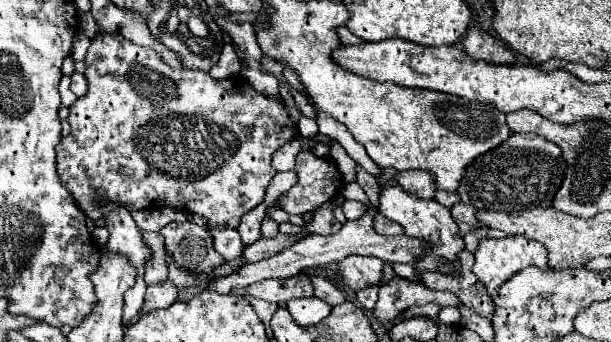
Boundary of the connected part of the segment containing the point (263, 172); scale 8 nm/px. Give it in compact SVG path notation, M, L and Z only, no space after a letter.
M104 34L100 38L92 40L92 46L86 52L84 58L84 76L88 82L88 92L86 96L78 98L72 106L70 106L70 134L66 138L62 138L62 142L56 148L58 154L58 176L62 180L62 184L66 186L66 190L72 194L74 204L80 206L80 210L92 210L98 208L104 202L122 202L128 204L132 212L136 210L146 210L146 208L176 208L176 210L186 210L186 212L194 212L200 216L208 218L210 226L230 226L230 228L238 228L242 214L246 214L248 210L256 208L258 204L264 202L264 192L266 186L270 184L270 180L274 178L274 168L270 166L270 158L272 154L284 146L286 142L290 142L296 134L298 134L298 126L292 120L290 112L286 110L286 106L282 104L282 100L278 98L270 98L264 96L260 92L256 92L252 86L248 86L246 80L242 78L228 78L228 80L220 80L216 82L210 74L206 72L194 72L194 70L184 70L184 68L172 68L168 64L164 64L160 60L160 56L144 46L136 46L132 42L128 42L126 38L122 38L120 34Z

